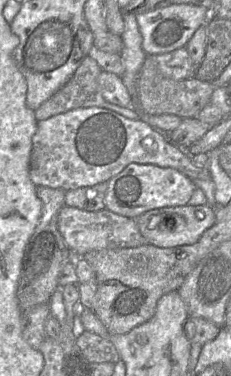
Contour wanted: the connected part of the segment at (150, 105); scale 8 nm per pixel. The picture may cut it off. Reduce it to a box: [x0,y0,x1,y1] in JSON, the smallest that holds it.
[137,57,214,119]

